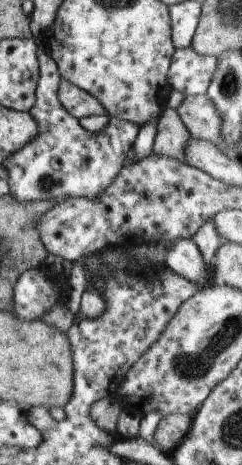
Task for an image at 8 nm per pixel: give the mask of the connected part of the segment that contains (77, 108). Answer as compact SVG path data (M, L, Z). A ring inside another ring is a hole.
M61 78L58 93L62 106L78 120L84 117L107 116L105 106L89 92Z

